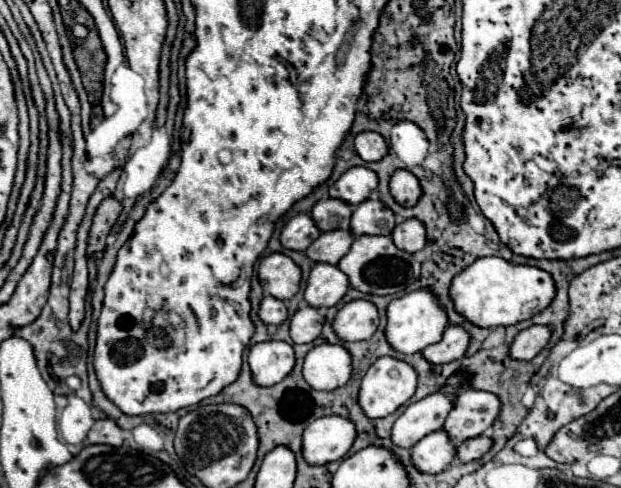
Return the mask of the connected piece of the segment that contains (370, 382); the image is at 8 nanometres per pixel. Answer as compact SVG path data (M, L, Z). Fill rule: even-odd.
M379 357L379 361L375 361L369 367L369 371L365 373L365 377L361 381L359 405L363 407L367 417L373 417L373 419L391 415L393 411L397 411L403 403L407 403L413 397L413 393L417 389L417 379L419 379L419 375L405 361L393 359L393 357Z

